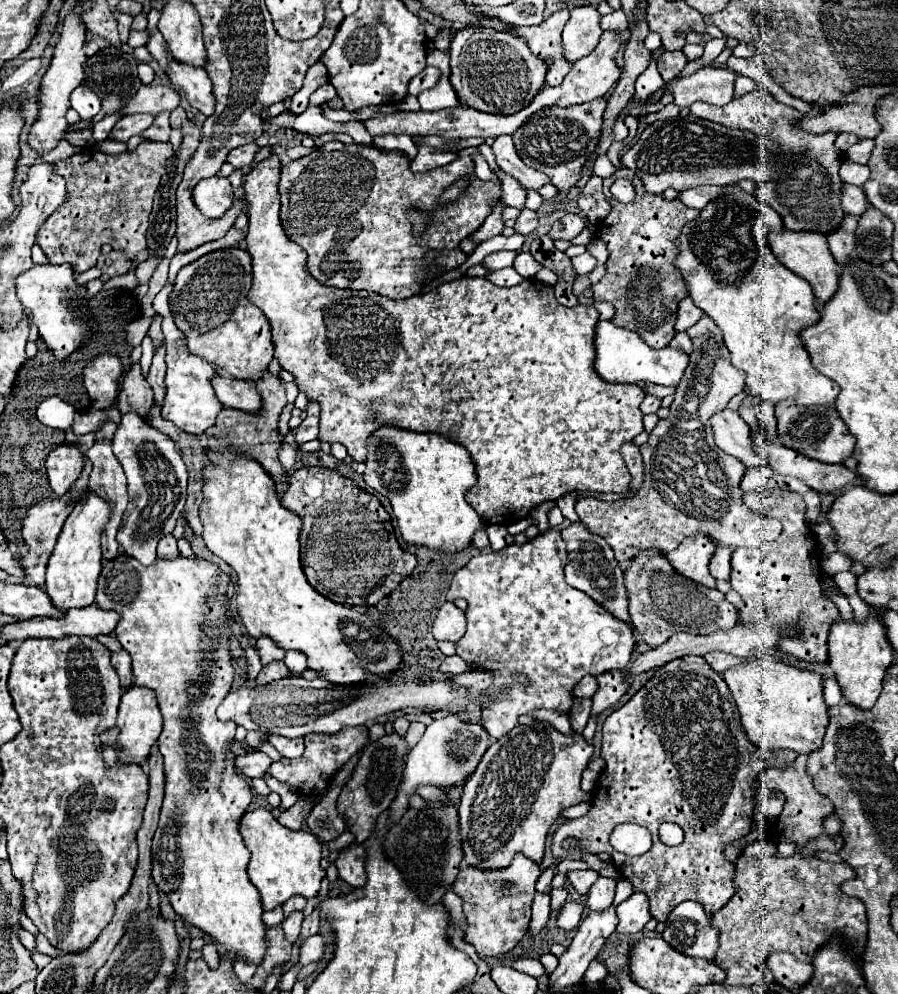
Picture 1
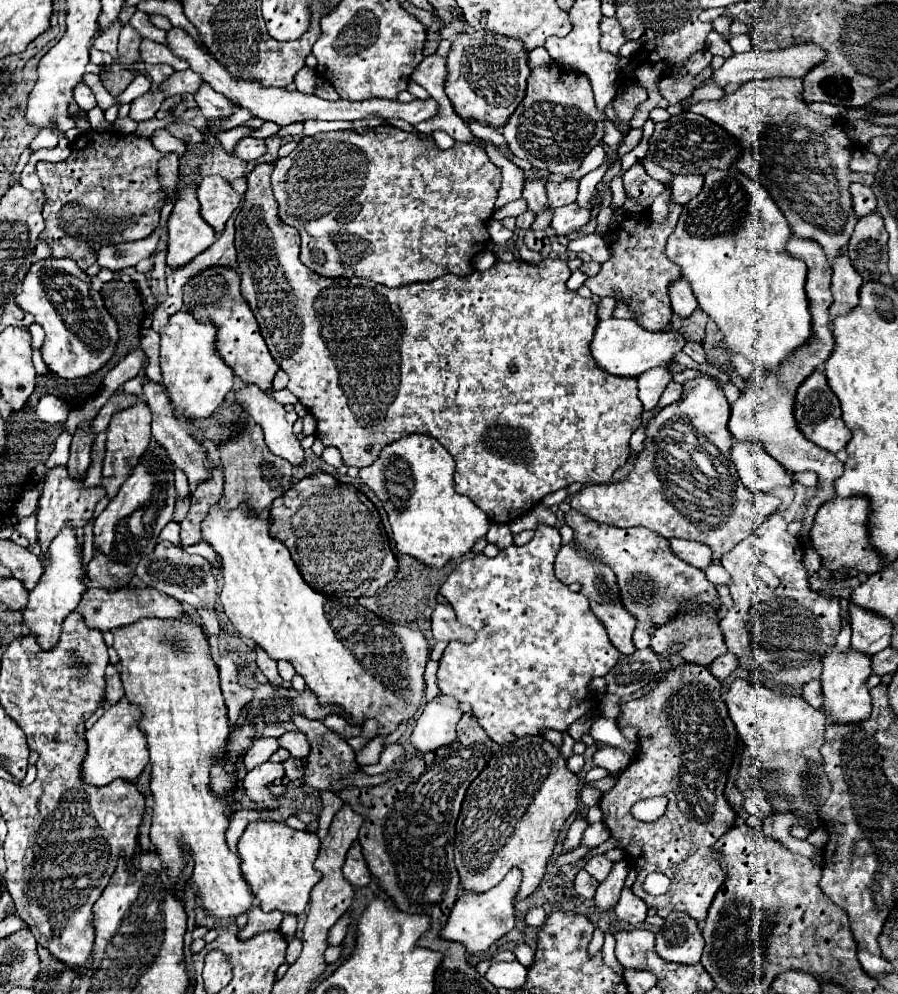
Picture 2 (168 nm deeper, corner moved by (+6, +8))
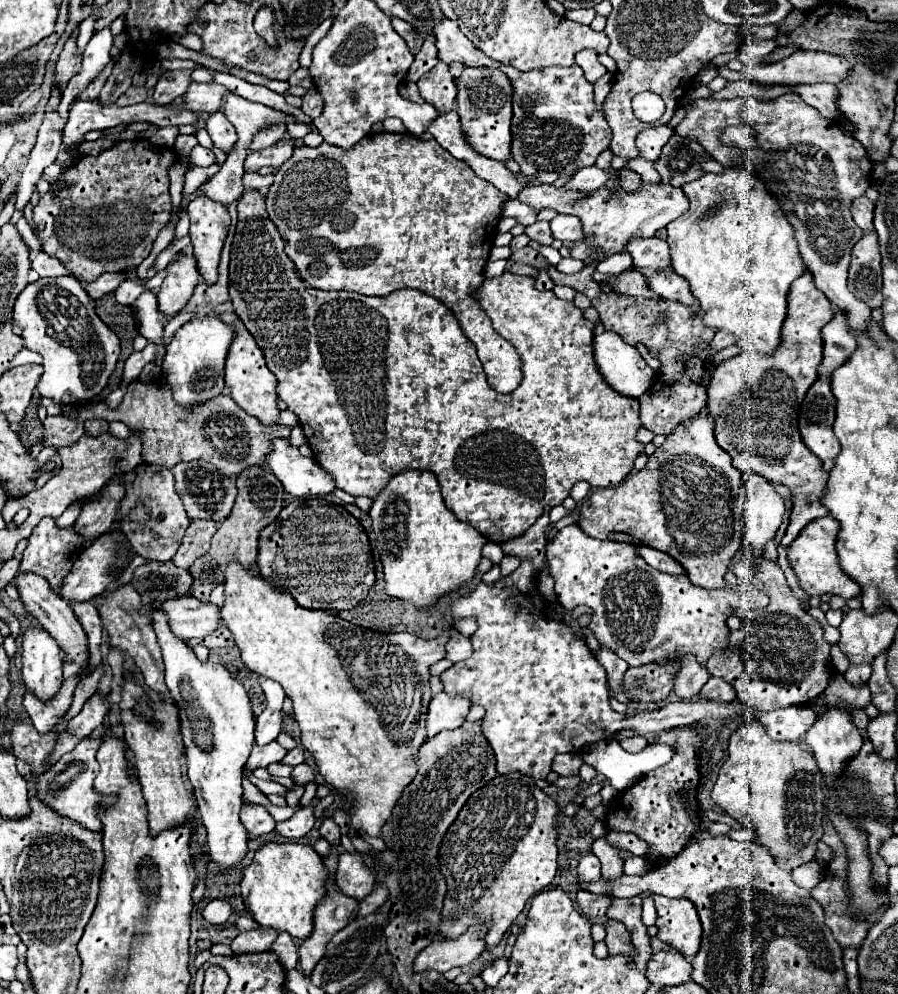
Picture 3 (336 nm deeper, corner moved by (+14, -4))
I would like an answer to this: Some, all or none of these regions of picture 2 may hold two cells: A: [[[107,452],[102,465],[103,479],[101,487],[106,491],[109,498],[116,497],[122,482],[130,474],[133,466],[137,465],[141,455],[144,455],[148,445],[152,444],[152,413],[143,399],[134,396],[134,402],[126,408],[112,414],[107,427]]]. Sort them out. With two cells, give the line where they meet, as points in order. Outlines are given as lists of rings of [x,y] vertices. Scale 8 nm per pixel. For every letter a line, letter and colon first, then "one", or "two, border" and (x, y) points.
A: one

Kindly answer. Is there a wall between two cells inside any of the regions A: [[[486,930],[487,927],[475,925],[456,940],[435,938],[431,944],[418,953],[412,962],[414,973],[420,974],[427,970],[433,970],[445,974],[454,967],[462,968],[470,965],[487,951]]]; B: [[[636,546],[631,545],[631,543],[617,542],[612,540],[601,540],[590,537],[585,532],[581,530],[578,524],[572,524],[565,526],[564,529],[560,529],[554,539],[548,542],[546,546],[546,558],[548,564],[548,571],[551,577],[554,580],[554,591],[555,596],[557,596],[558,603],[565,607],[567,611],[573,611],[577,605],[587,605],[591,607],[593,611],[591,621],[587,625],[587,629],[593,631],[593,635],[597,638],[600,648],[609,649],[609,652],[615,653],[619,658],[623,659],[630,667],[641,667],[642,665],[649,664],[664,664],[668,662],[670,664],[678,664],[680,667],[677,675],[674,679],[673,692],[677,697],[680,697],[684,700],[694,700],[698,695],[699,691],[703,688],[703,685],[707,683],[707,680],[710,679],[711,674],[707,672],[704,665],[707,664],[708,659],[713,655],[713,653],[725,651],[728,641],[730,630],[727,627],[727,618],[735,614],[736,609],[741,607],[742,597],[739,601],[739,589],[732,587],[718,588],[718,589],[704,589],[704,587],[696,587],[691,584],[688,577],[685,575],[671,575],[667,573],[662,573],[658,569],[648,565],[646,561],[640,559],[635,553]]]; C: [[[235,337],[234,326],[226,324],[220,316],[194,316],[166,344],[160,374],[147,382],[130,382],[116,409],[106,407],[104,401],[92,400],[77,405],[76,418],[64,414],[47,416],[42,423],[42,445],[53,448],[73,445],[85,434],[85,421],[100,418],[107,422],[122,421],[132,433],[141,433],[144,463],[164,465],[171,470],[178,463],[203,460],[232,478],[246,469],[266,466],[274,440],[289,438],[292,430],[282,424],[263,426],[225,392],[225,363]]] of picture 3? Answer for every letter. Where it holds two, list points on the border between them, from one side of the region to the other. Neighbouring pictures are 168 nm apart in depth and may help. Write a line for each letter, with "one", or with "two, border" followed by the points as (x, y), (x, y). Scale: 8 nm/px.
A: one
B: two, border (668, 662), (671, 659), (674, 660), (685, 655), (691, 655), (703, 666)
C: two, border (161, 372), (171, 388), (172, 396), (184, 405), (204, 401), (222, 391), (224, 392)

